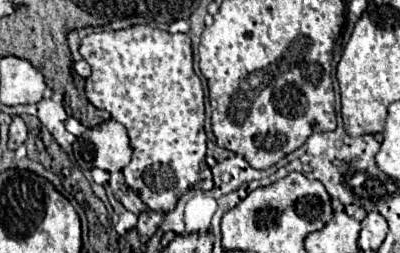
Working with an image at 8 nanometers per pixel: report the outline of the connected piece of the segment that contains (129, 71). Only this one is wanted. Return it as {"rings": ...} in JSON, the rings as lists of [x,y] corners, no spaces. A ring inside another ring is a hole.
{"rings":[[[131,26],[117,32],[99,32],[83,38],[81,56],[93,68],[87,78],[85,92],[89,102],[99,108],[111,112],[113,120],[121,122],[131,138],[133,158],[123,168],[123,176],[127,186],[147,204],[147,208],[167,214],[175,210],[177,200],[191,188],[211,190],[213,178],[211,168],[205,162],[205,130],[203,130],[203,86],[193,70],[193,54],[191,40],[187,34],[169,34],[165,30],[143,26]]]}

